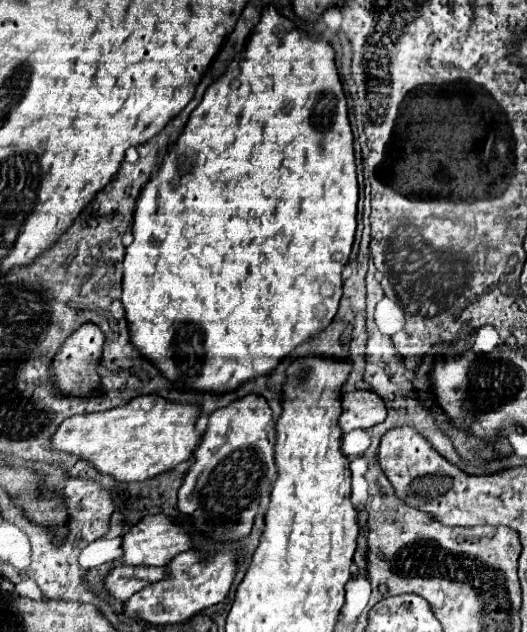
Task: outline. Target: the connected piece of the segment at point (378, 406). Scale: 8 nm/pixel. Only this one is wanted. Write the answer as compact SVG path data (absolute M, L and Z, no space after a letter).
M354 390L342 394L342 416L340 428L342 432L350 432L356 428L372 428L386 420L384 400L372 390Z

